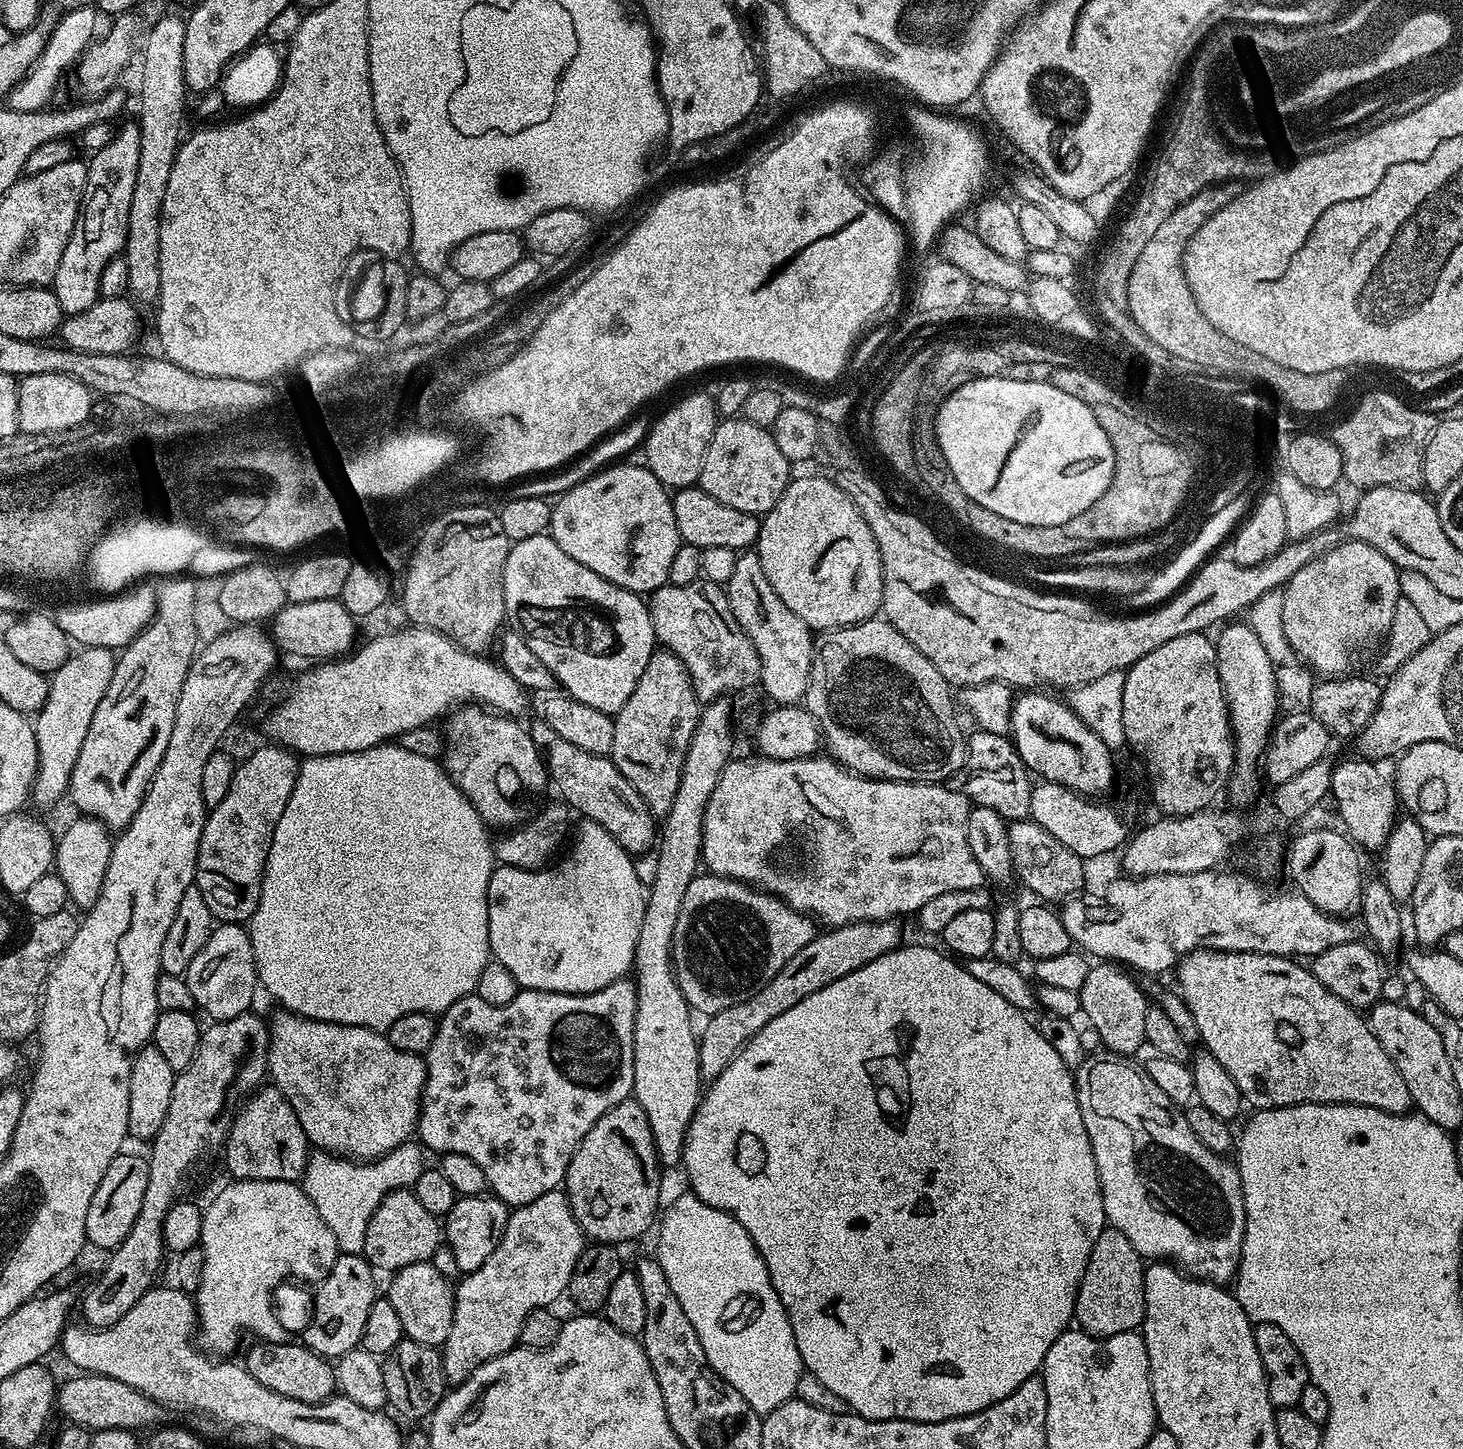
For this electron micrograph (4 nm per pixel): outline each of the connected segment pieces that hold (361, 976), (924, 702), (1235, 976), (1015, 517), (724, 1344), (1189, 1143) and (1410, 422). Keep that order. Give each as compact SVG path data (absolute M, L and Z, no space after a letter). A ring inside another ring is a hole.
M385 742L376 745L375 748L367 748L361 752L343 752L337 756L309 756L301 763L300 773L296 776L294 790L290 794L290 802L286 802L286 810L282 810L282 818L278 818L278 826L274 826L274 834L270 842L270 850L264 867L264 881L262 882L262 894L258 898L258 910L254 910L248 937L252 939L254 950L254 962L259 983L280 1003L281 1009L295 1012L297 1016L305 1016L311 1020L322 1022L334 1022L346 1026L362 1026L375 1032L387 1033L390 1026L394 1026L397 1018L402 1014L414 1014L415 1012L431 1012L443 1014L458 998L473 995L478 986L478 978L482 978L482 970L486 970L490 959L490 934L488 933L488 887L494 871L494 840L488 837L489 825L484 823L483 818L474 810L472 803L464 797L462 790L458 790L455 782L448 777L448 773L436 760L422 758L422 754L410 754L410 750L402 750L399 743Z
M873 618L851 624L845 628L830 628L821 631L815 637L812 650L812 673L808 676L808 685L804 691L802 704L818 722L822 744L827 755L835 760L841 768L855 772L857 776L869 776L871 780L907 780L921 784L938 784L951 781L948 779L952 775L955 777L965 767L968 758L966 732L960 729L960 724L956 721L956 712L952 709L951 691L953 692L953 689L950 687L948 680L942 678L938 666L934 666L934 662L930 662L930 658L926 658L926 654L922 654L922 650L918 650L914 646L914 642L910 642L910 638L903 636L887 620Z
M1198 948L1195 952L1188 953L1179 961L1175 972L1177 971L1176 976L1184 987L1182 995L1186 1006L1190 1006L1190 1014L1194 1014L1194 1022L1198 1026L1200 1035L1199 1043L1208 1048L1210 1054L1214 1054L1214 1058L1222 1062L1222 1066L1226 1066L1230 1078L1234 1078L1234 1083L1238 1085L1241 1097L1247 1103L1249 1100L1253 1104L1251 1106L1253 1109L1285 1108L1295 1104L1361 1104L1397 1114L1407 1113L1413 1107L1410 1090L1406 1090L1406 1082L1402 1082L1402 1074L1398 1074L1390 1054L1382 1050L1378 1038L1368 1027L1367 1019L1357 1009L1342 1002L1342 998L1330 994L1330 990L1326 990L1326 986L1322 986L1322 982L1314 978L1311 967L1304 965L1303 968L1300 964L1303 963L1286 956L1257 952L1219 952L1213 948Z
M1006 374L999 376L971 378L960 388L954 388L943 397L940 409L936 412L936 444L944 455L944 464L952 471L952 476L960 486L960 492L971 503L986 506L986 510L994 510L994 514L1002 514L1002 518L1010 518L1010 522L1026 522L1026 526L1046 526L1059 528L1083 511L1089 510L1098 498L1105 494L1115 476L1115 452L1112 449L1110 438L1102 430L1094 410L1071 394L1058 390L1057 386L1044 378L1031 380L1012 380Z
M685 1192L673 1200L665 1213L661 1213L657 1230L654 1258L662 1266L670 1290L678 1302L682 1302L682 1310L686 1310L686 1318L690 1318L690 1326L694 1326L694 1334L698 1334L698 1342L702 1342L702 1350L713 1372L725 1384L734 1386L734 1390L750 1402L755 1412L773 1412L793 1399L798 1378L805 1371L805 1366L798 1354L786 1310L768 1277L766 1262L754 1246L750 1234L746 1234L746 1228L732 1215L706 1205L691 1192Z
M1103 1055L1084 1059L1075 1069L1074 1079L1082 1122L1098 1166L1105 1221L1126 1234L1130 1246L1149 1261L1171 1262L1189 1276L1212 1284L1224 1286L1235 1281L1246 1230L1240 1171L1227 1155L1198 1142L1187 1115L1174 1110L1170 1098L1158 1090L1143 1067L1135 1068L1127 1059Z
M1372 396L1364 402L1363 406L1351 409L1348 416L1333 432L1330 439L1336 443L1342 454L1344 463L1344 480L1352 483L1359 490L1377 488L1378 486L1394 486L1395 488L1419 489L1424 482L1422 462L1426 442L1436 428L1437 417L1432 417L1428 412L1420 412L1419 407L1401 406L1391 396Z

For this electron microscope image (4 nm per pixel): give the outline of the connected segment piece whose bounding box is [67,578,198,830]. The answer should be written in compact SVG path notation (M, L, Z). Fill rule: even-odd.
M168 578L161 583L164 585L159 585L156 593L156 612L152 615L152 621L129 642L127 648L119 653L116 669L110 678L110 686L106 690L102 702L98 702L98 710L94 710L90 730L86 730L86 742L82 742L82 750L78 750L78 760L74 762L74 770L70 774L67 795L70 800L72 796L72 804L77 808L77 813L99 820L108 830L114 830L114 828L122 830L134 818L134 814L138 814L138 806L142 806L142 798L162 762L162 754L166 754L166 742L170 742L170 730L174 730L174 714L178 710L178 694L182 694L182 682L186 682L186 674L192 665L192 657L198 651L198 643L196 644L196 588L191 583L195 584L188 578Z

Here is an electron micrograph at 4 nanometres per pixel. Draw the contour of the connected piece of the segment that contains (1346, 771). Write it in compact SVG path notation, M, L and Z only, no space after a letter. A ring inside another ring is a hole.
M1355 758L1356 760L1344 760L1337 763L1332 770L1332 793L1338 798L1338 820L1341 820L1343 831L1347 833L1353 844L1361 849L1383 849L1384 844L1390 838L1390 830L1398 819L1398 797L1391 779L1384 777L1384 772L1379 763L1367 758Z

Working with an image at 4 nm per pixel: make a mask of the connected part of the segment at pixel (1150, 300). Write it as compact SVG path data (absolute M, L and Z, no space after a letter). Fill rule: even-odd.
M1224 186L1205 188L1194 194L1182 206L1158 226L1158 230L1151 236L1150 242L1142 246L1142 254L1134 262L1128 275L1128 309L1133 322L1146 334L1150 342L1158 342L1162 350L1166 350L1174 358L1182 358L1192 368L1204 366L1209 370L1233 369L1242 374L1258 374L1261 379L1268 380L1277 391L1288 400L1290 410L1308 416L1327 415L1334 408L1331 404L1324 404L1324 376L1306 374L1300 376L1302 370L1286 370L1286 366L1278 366L1274 361L1269 364L1258 356L1252 356L1245 349L1240 349L1231 341L1213 332L1208 324L1201 319L1196 305L1192 303L1194 294L1188 285L1188 278L1182 267L1182 253L1188 240L1200 229L1210 216L1228 203L1229 189Z

